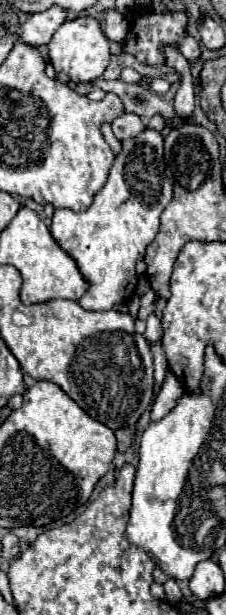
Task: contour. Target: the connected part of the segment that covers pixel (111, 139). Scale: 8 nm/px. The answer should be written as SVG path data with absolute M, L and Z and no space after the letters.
M104 124L104 126L102 126L102 134L104 134L104 138L106 138L106 142L110 144L110 148L112 148L112 152L114 152L116 156L118 156L118 152L122 150L122 146L120 146L122 142L120 142L120 140L118 140L118 138L114 136L114 132L112 132L112 128L110 128L110 124Z

